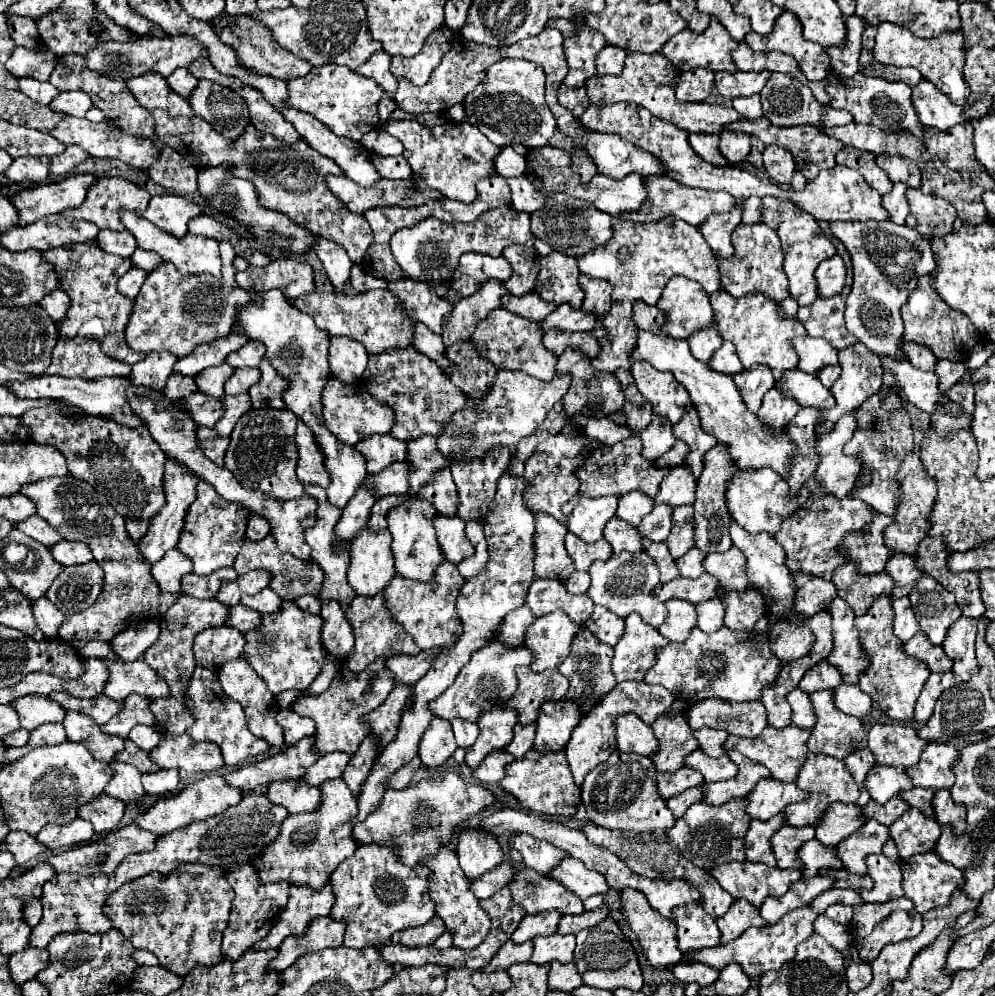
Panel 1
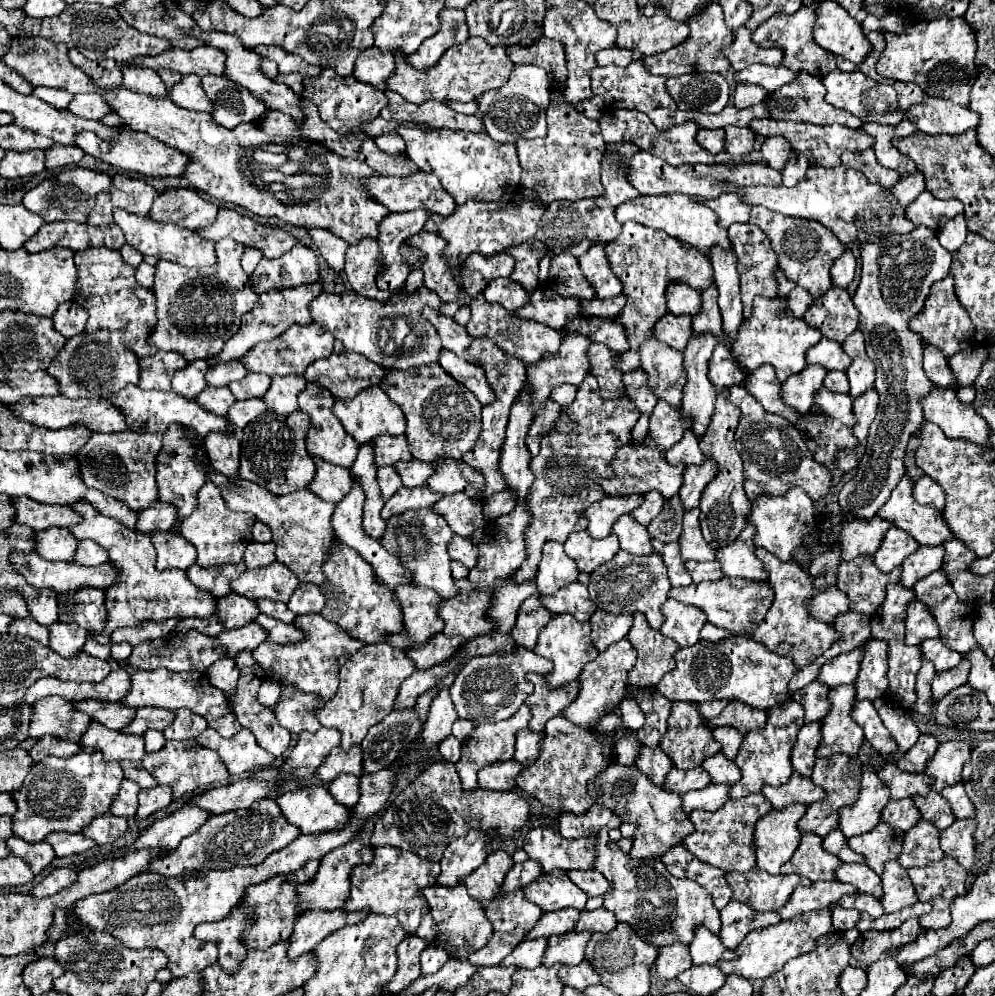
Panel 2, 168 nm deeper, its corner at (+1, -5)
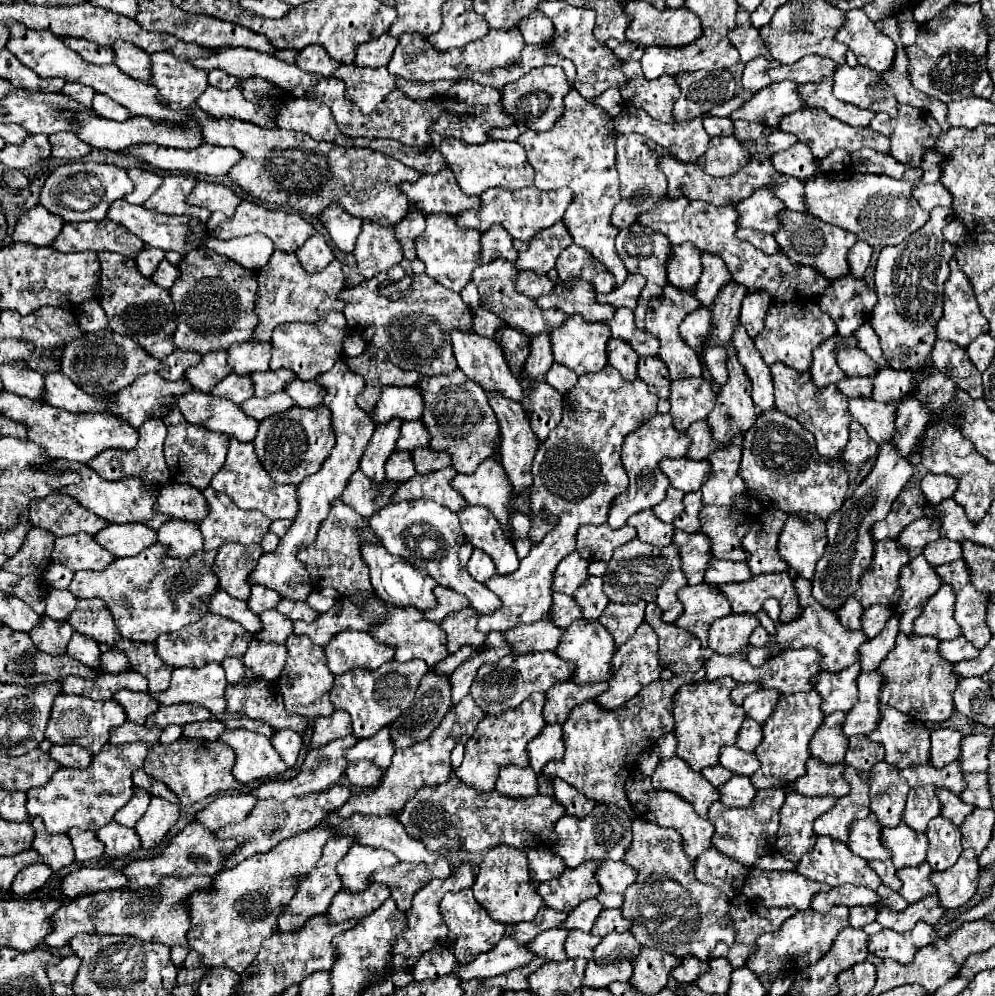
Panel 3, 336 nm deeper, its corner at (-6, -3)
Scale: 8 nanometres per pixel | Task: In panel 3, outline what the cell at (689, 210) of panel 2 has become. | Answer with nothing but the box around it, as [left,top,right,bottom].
[638,198,831,302]

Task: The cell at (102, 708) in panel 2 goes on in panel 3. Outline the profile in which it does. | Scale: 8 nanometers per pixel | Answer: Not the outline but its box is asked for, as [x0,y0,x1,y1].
[117,690,159,724]

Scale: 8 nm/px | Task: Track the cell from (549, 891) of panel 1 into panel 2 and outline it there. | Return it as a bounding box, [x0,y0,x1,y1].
[522,872,588,912]

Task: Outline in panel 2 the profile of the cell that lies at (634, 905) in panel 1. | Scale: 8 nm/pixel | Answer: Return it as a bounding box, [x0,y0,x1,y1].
[656,944,692,980]

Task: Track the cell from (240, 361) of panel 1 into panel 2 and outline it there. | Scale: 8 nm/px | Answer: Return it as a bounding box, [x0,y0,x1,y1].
[242,324,334,376]

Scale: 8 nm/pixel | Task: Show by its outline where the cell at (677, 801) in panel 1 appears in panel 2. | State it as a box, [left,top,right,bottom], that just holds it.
[682,784,728,812]

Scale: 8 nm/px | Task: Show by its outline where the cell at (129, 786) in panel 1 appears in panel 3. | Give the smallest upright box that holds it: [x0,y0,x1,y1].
[115,788,151,828]

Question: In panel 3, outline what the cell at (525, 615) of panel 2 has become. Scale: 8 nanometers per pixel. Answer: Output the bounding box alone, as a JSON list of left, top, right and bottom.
[551,594,583,628]

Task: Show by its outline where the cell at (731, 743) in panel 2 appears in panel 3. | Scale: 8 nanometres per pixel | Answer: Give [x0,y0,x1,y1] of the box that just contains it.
[737,718,763,752]

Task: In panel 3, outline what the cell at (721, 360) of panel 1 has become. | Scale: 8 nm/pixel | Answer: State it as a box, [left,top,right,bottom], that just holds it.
[699,346,727,386]

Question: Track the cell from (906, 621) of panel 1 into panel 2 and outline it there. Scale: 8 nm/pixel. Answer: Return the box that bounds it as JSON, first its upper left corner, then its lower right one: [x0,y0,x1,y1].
[906,600,938,646]

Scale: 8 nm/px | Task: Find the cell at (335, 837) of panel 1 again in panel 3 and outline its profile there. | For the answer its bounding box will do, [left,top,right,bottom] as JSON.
[345,760,385,788]

